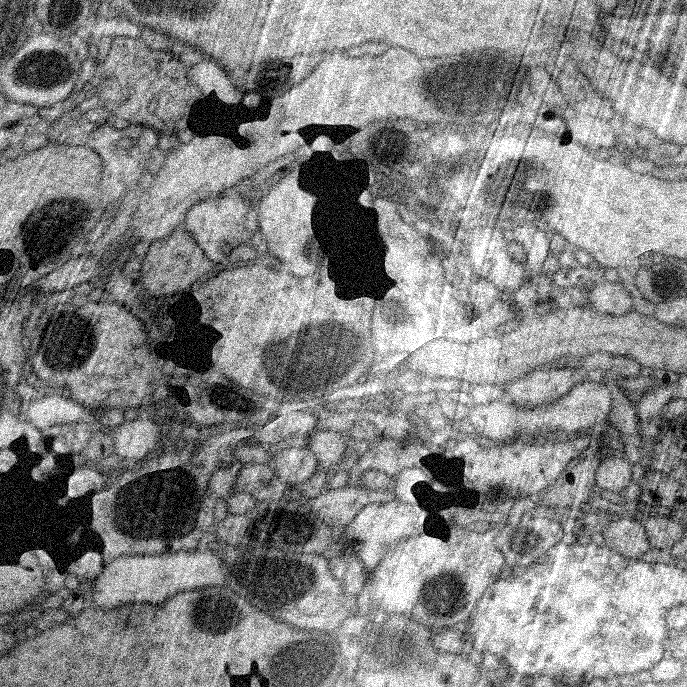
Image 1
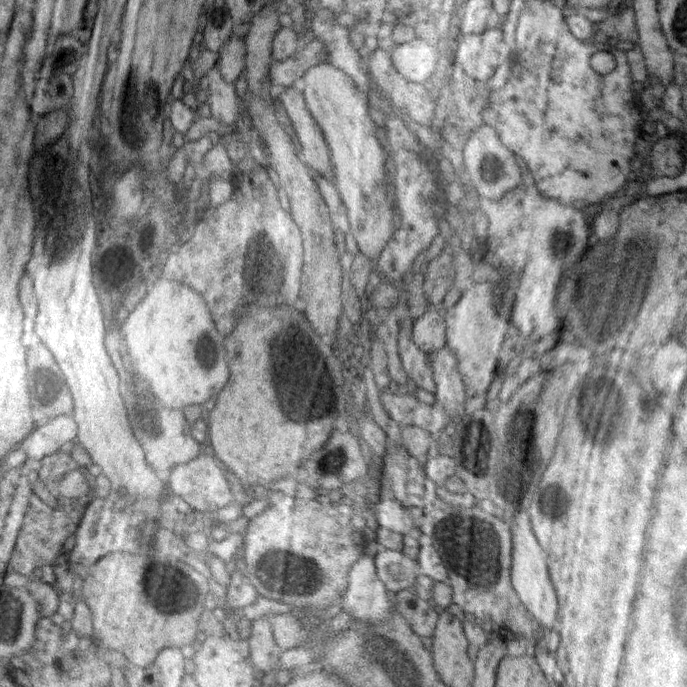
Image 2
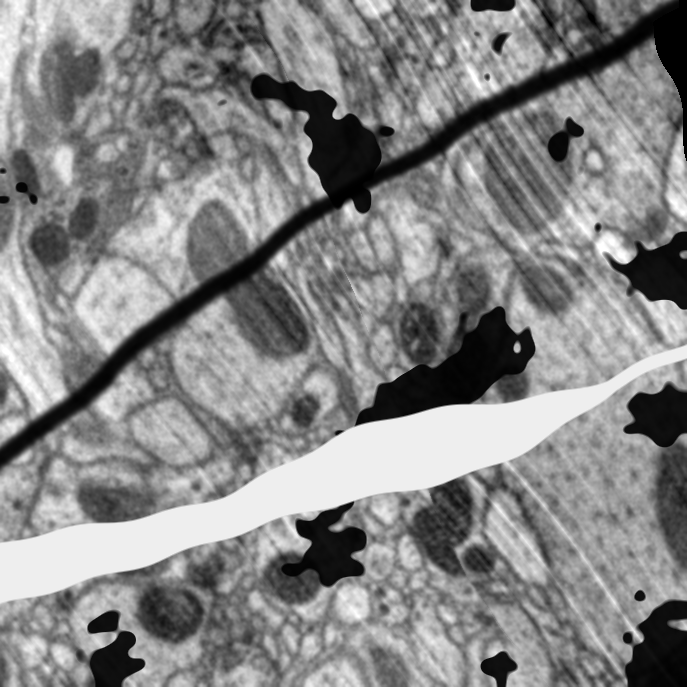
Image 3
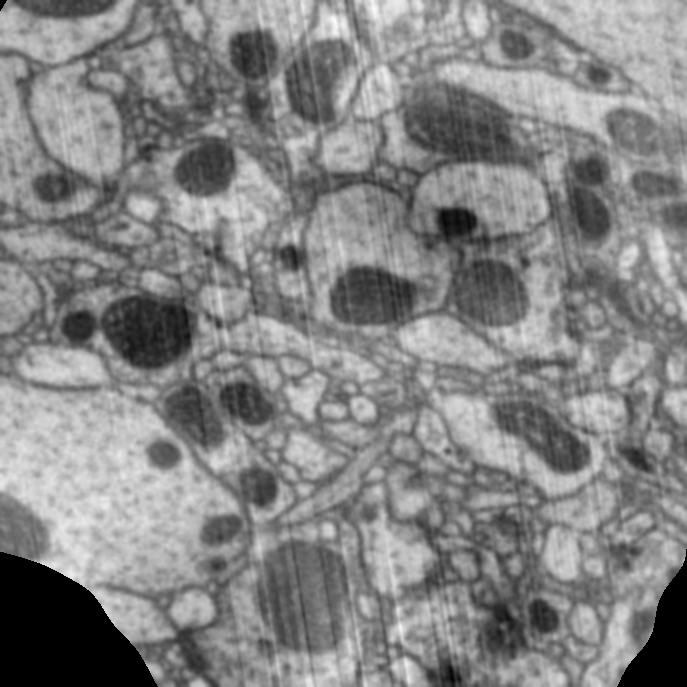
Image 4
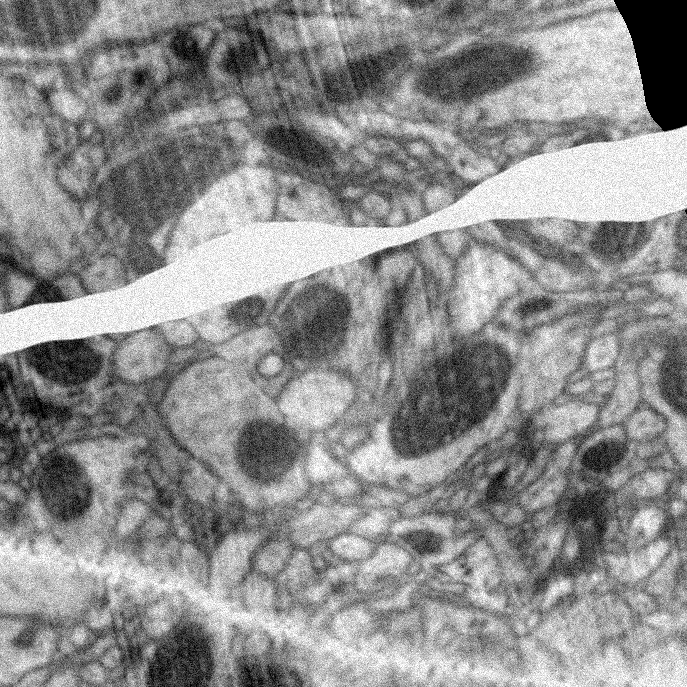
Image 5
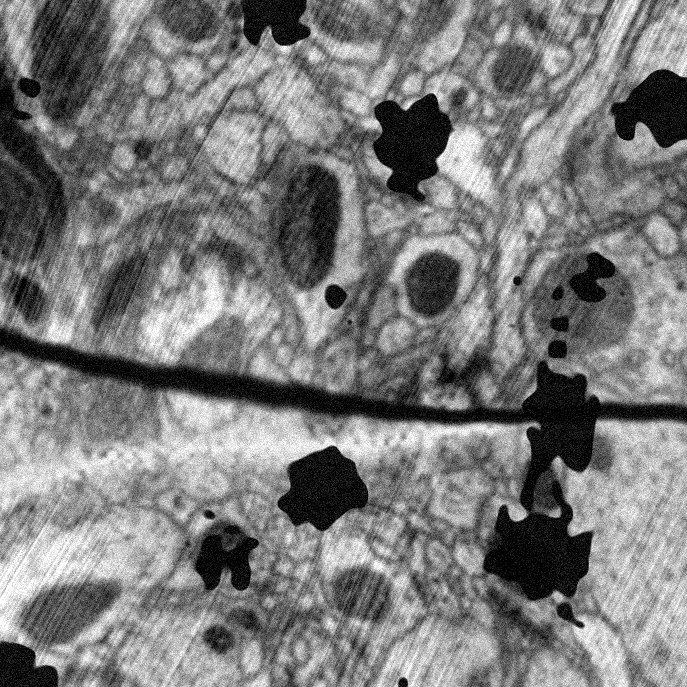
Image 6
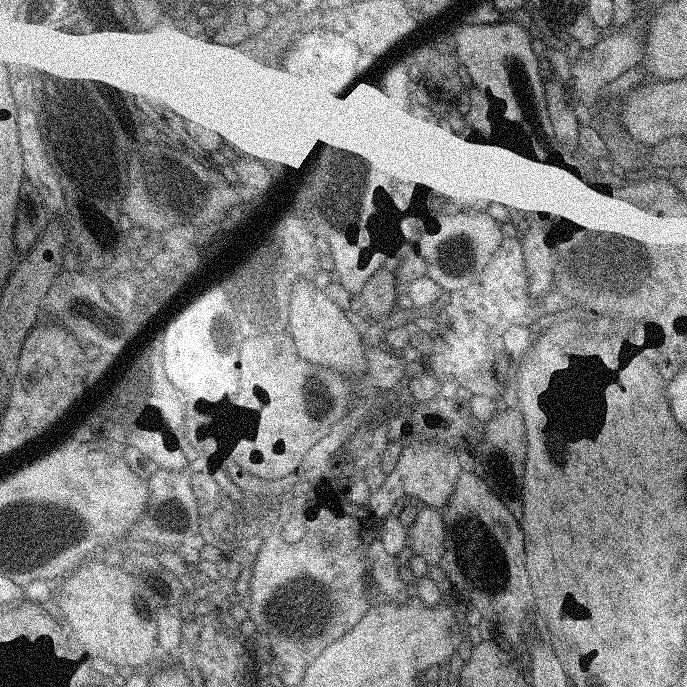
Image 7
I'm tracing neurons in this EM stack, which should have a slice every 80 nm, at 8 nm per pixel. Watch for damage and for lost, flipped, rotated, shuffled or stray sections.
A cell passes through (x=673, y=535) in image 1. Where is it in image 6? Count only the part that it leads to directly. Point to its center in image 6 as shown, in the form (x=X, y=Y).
(x=439, y=50)

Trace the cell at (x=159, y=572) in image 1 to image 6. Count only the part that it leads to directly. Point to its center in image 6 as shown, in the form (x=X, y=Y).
(x=604, y=647)

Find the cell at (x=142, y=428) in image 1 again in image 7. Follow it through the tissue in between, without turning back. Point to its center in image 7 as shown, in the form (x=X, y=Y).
(x=429, y=470)

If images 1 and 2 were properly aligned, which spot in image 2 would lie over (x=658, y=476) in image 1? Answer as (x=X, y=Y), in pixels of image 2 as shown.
(x=405, y=11)

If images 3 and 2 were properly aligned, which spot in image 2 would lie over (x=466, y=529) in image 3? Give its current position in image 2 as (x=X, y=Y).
(x=501, y=577)

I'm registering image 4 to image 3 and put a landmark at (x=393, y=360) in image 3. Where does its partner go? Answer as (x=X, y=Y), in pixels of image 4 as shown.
(x=243, y=367)

